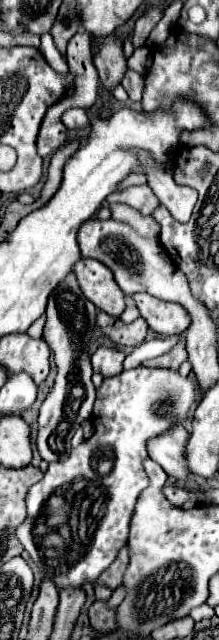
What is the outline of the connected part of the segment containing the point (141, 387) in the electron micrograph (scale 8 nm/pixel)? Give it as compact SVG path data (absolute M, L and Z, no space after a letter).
M136 367L118 377L104 379L94 403L94 435L74 447L66 461L50 463L46 475L30 487L26 497L28 515L24 523L16 527L16 537L30 559L42 567L42 575L52 579L58 589L92 583L114 563L118 551L128 543L128 527L136 499L148 485L148 477L142 469L142 459L148 457L146 441L170 429L170 425L182 423L196 405L198 392L198 385L192 377L182 377L172 369Z

